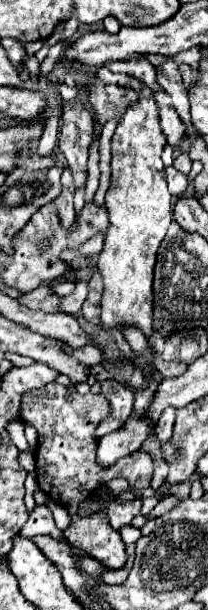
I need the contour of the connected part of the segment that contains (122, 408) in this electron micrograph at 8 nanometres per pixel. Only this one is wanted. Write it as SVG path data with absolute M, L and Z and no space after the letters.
M101 381L101 389L103 395L111 401L111 415L97 427L97 437L103 437L119 427L123 427L123 423L129 419L129 415L133 413L133 403L135 403L135 393L131 387L119 383L119 381Z

